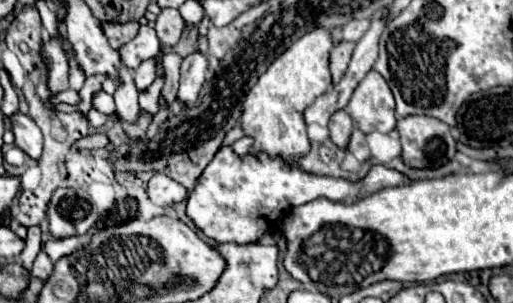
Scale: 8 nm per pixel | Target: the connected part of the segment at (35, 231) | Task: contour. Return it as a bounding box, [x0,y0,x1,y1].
[21,225,41,269]

